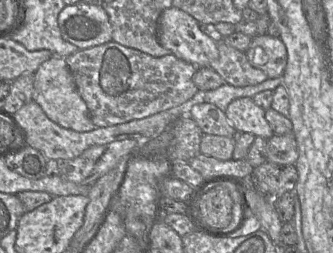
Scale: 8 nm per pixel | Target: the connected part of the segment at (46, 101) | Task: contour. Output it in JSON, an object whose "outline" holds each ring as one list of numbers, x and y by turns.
{"outline":[[53,56,43,62,34,73,33,100,56,124,76,132,88,132,95,128,88,107,81,98,65,58]]}

